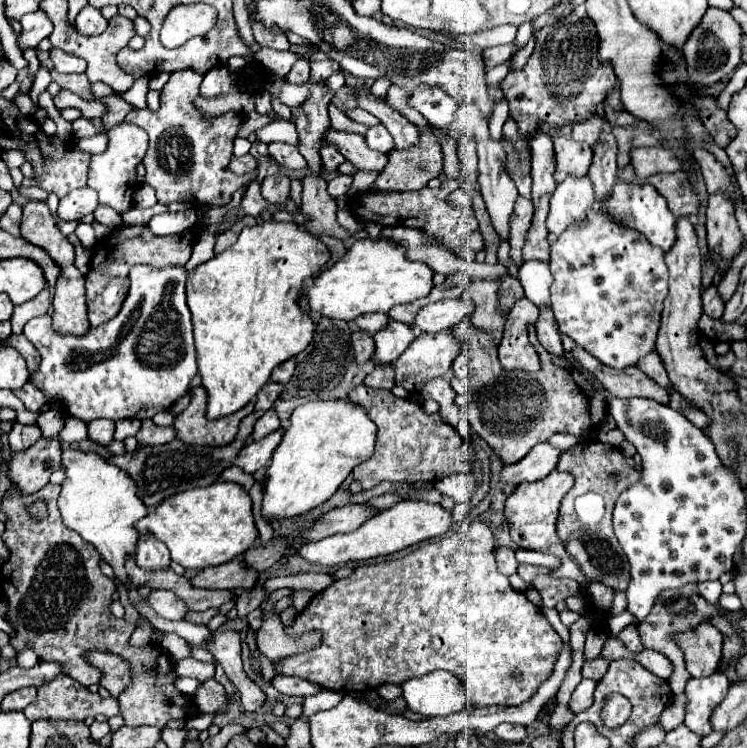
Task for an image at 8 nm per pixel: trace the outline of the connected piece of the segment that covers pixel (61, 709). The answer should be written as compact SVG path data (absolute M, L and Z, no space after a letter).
M65 676L65 678L55 678L53 682L45 684L45 686L39 686L37 688L39 694L35 698L33 704L29 704L23 714L35 722L35 720L75 720L75 722L85 722L89 716L97 716L97 714L103 714L107 718L111 716L117 716L119 714L119 704L115 698L101 698L97 692L91 692L89 688L81 686L77 680Z

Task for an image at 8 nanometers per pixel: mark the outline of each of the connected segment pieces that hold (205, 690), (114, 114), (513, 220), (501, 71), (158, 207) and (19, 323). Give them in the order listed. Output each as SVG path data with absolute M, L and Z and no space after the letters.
M207 678L205 682L201 682L197 692L191 696L191 700L197 708L201 708L207 714L219 714L227 710L225 690L215 678Z
M105 96L101 100L109 106L109 112L103 116L103 124L105 124L107 130L113 128L115 124L119 124L125 118L125 114L129 114L133 110L133 106L119 96Z
M517 198L515 210L509 218L509 244L511 244L511 260L521 266L523 264L523 246L527 242L527 234L533 220L533 204L525 198Z
M509 60L507 62L497 65L493 68L486 70L486 80L487 83L497 89L500 89L501 81L510 72L509 70Z
M159 203L147 209L132 207L129 212L122 216L123 223L125 225L147 224L154 215L167 211L167 207Z
M45 288L37 298L21 304L21 306L15 306L15 312L11 316L11 324L13 324L13 334L21 334L23 332L23 326L31 320L31 318L37 318L41 314L47 314L51 306L51 296L49 296L49 290Z

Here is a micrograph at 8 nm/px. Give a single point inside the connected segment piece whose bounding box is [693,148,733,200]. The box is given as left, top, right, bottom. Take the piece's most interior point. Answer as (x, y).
(714, 175)

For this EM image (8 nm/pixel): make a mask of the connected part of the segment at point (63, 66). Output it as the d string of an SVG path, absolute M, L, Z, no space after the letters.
M51 48L49 54L51 54L53 66L57 68L57 72L75 72L75 74L85 72L85 60L81 60L77 56L65 54L63 50L57 50L57 48Z

